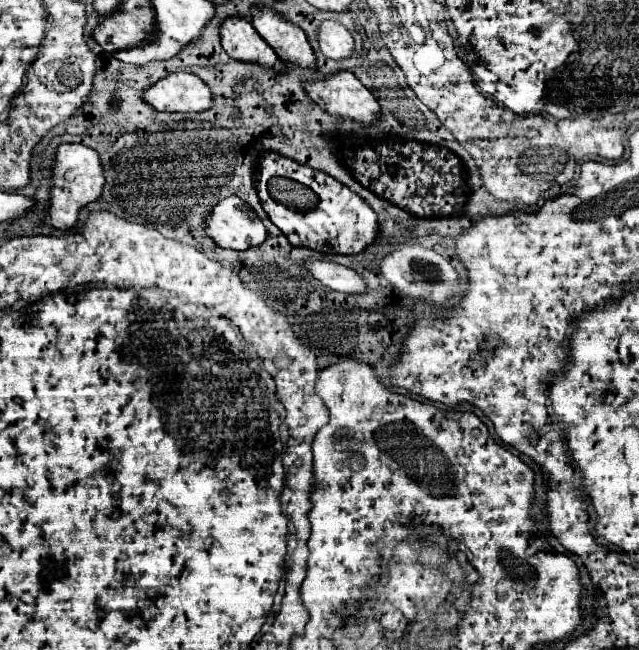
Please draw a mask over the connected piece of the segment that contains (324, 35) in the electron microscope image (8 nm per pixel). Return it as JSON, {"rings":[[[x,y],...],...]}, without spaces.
{"rings":[[[338,22],[320,24],[320,50],[326,58],[332,60],[348,60],[354,54],[354,38],[352,34]]]}

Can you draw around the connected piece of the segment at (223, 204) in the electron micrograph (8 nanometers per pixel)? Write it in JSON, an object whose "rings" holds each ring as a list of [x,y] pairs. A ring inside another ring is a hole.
{"rings":[[[236,196],[220,200],[208,218],[208,236],[222,248],[248,250],[266,240],[266,228],[262,220],[238,202]]]}

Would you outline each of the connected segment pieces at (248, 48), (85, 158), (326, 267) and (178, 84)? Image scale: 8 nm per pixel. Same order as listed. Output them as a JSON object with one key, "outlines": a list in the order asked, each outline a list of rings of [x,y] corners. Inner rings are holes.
{"outlines":[[[[228,18],[220,30],[222,48],[234,60],[254,62],[262,68],[274,68],[274,72],[286,72],[286,64],[266,44],[266,40],[244,18]]],[[[62,144],[56,152],[56,164],[54,164],[52,176],[54,176],[54,182],[52,182],[50,214],[46,222],[60,230],[74,228],[78,222],[80,210],[102,196],[106,176],[104,176],[104,166],[100,166],[100,156],[96,150],[82,144]]],[[[310,260],[306,268],[312,272],[314,278],[318,278],[326,288],[344,292],[344,294],[364,294],[366,282],[364,278],[354,272],[352,268],[344,268],[334,262],[322,262],[322,260]]],[[[178,72],[150,86],[144,100],[160,112],[206,112],[210,108],[210,88],[194,74]]]]}

